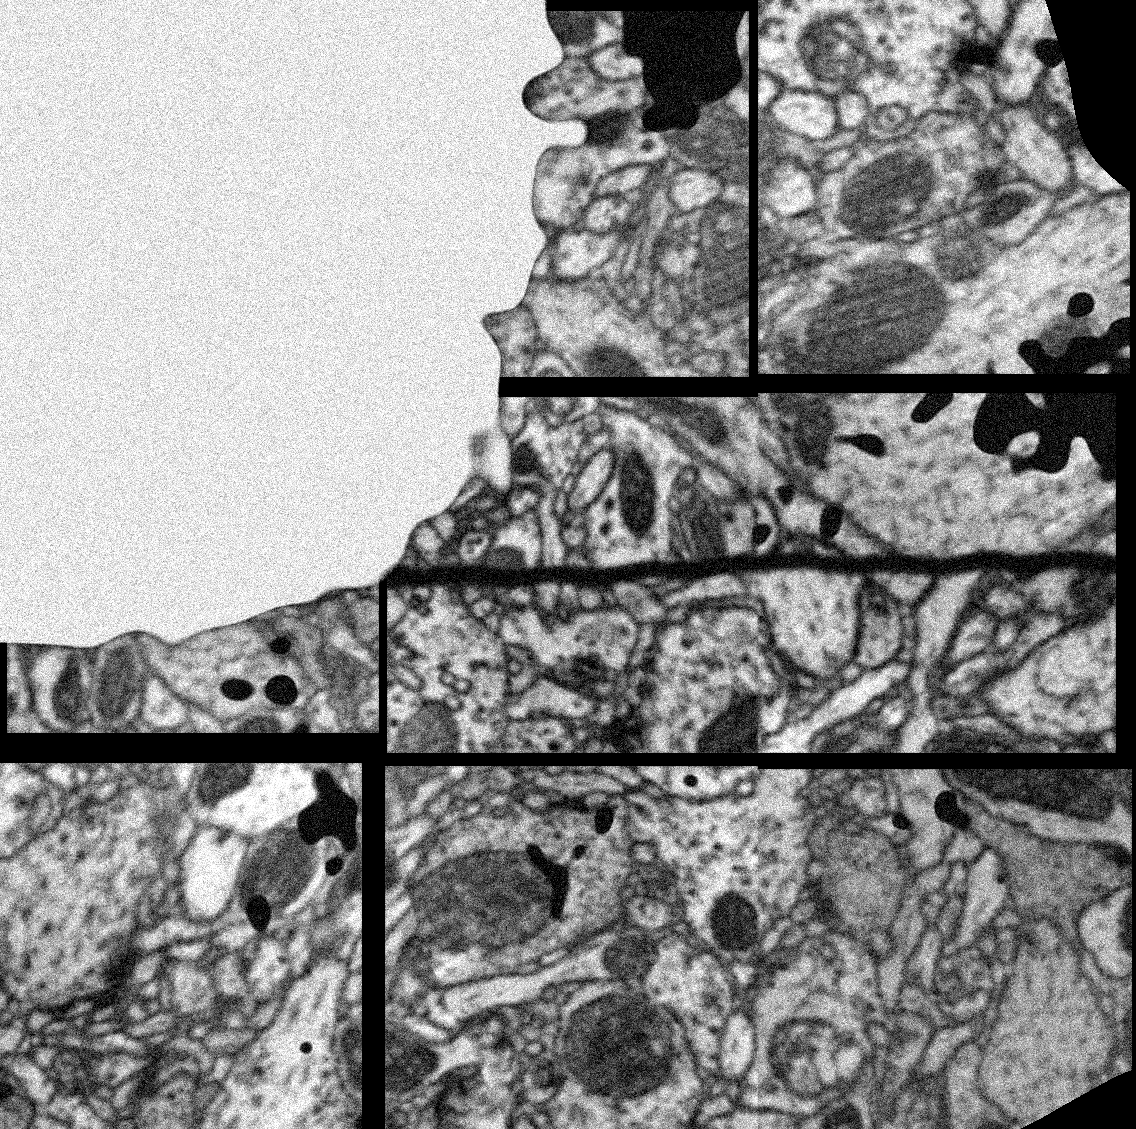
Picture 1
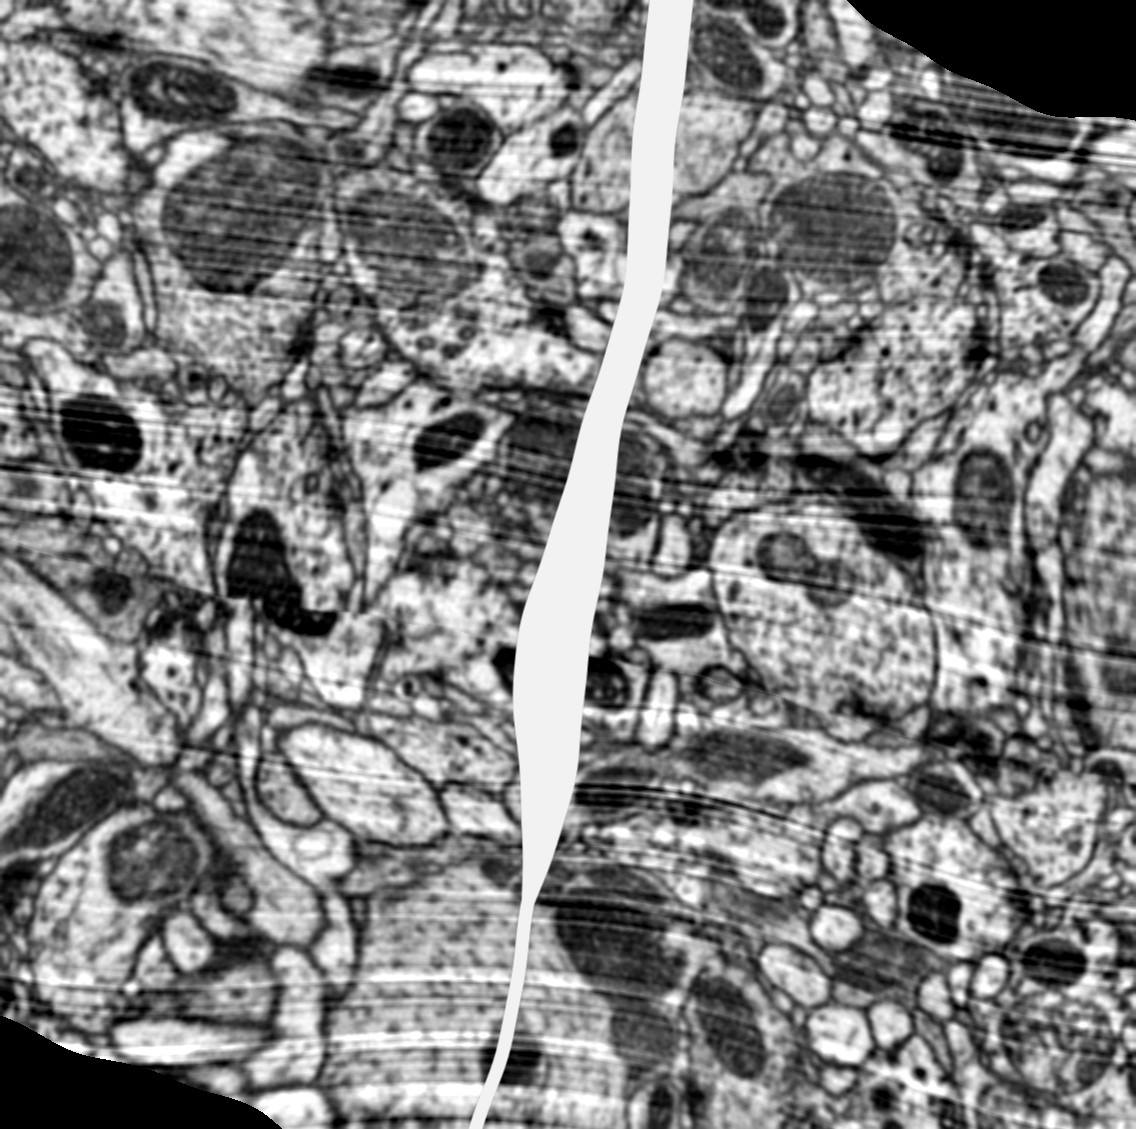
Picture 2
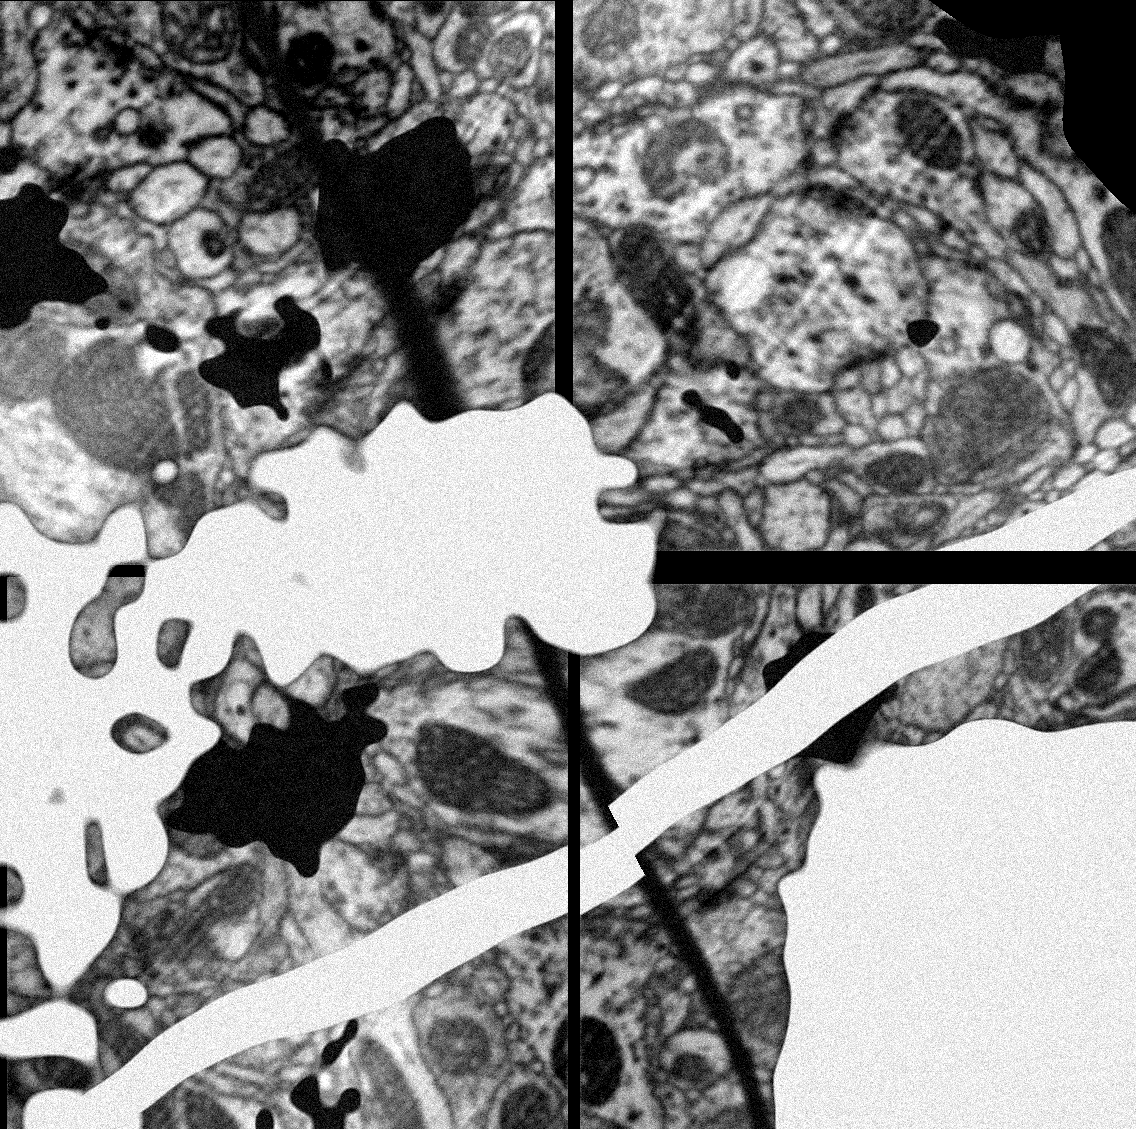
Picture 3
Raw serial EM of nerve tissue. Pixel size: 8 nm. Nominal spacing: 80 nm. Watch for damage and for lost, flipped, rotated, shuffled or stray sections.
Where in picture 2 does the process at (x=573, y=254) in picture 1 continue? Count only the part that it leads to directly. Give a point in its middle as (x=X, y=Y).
(x=837, y=847)

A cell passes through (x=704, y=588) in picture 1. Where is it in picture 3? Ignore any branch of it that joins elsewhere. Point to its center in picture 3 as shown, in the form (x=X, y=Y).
(x=655, y=704)

